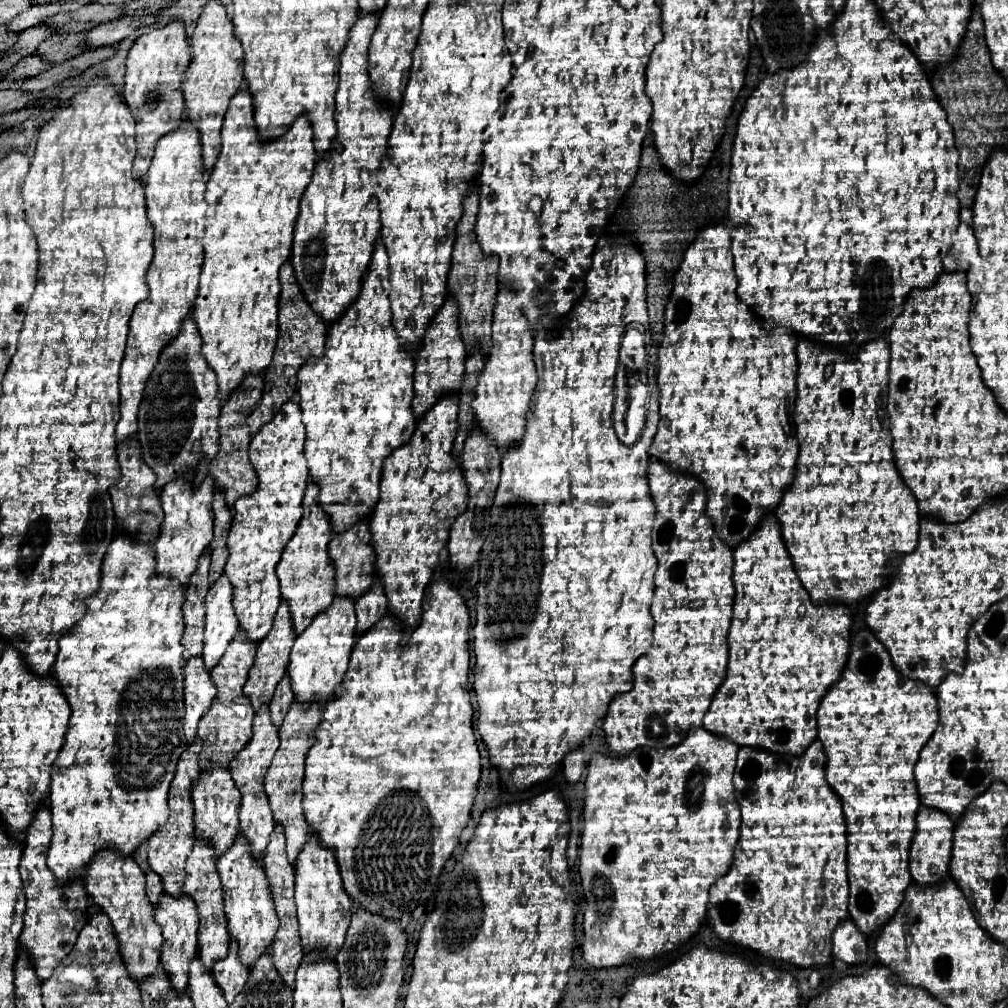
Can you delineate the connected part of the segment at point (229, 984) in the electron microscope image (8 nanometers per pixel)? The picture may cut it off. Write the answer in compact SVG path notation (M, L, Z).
M232 941L230 943L230 949L228 949L228 957L214 963L214 969L212 969L212 975L218 983L218 987L222 989L222 995L228 1003L234 1001L234 997L242 991L248 975L250 975L250 969L244 967L238 959L238 953L236 953L236 943Z

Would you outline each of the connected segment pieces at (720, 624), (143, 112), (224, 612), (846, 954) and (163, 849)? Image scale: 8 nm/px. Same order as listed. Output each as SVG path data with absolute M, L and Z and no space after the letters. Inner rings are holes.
M650 461L648 469L648 485L650 495L656 503L656 521L652 529L654 555L658 559L658 571L654 581L654 601L652 601L652 617L654 617L654 639L652 651L636 661L634 665L634 687L630 693L616 695L612 699L608 715L604 719L606 743L612 755L626 757L638 747L666 749L682 743L686 735L702 727L702 717L708 711L714 693L722 685L726 677L728 665L728 627L732 621L732 601L734 601L734 585L732 585L732 567L734 557L732 551L716 537L714 525L706 519L706 493L702 491L702 483L698 479L690 479L690 475L678 475L660 463Z
M172 21L164 29L148 29L130 49L126 59L126 85L124 85L124 103L128 105L136 121L136 145L138 153L134 159L134 179L144 181L148 173L156 141L172 131L176 131L184 117L184 99L182 99L182 73L190 65L190 45L186 39L184 25Z
M220 575L220 579L210 587L206 595L206 627L204 627L204 653L202 661L208 671L212 671L222 655L226 653L226 647L238 633L238 621L232 609L232 587L226 575Z
M846 919L842 921L832 937L834 943L834 957L842 959L848 965L862 965L868 959L868 945L866 937L856 929L856 925Z
M194 741L192 747L188 747L188 751L182 753L180 761L178 761L178 771L176 771L176 779L170 785L170 795L168 795L168 807L170 807L170 817L166 827L162 827L162 831L156 831L150 839L148 839L148 861L154 873L160 875L164 891L172 897L180 897L180 889L186 877L186 855L190 855L196 837L194 837L194 807L192 807L192 783L198 779L200 771L198 771L198 753L202 750L202 741Z

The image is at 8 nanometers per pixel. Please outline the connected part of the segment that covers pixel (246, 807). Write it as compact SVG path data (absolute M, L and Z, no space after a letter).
M262 707L262 711L258 711L258 715L254 717L254 735L250 739L250 743L236 755L234 763L230 763L230 773L232 779L236 783L236 787L242 793L242 805L240 805L240 831L246 837L246 841L250 843L250 851L254 855L254 859L262 859L266 853L266 845L270 841L270 835L274 831L274 819L272 819L272 811L266 803L266 793L264 793L264 777L266 771L272 763L272 757L280 745L278 739L278 729L272 725L270 719L270 711L268 707Z

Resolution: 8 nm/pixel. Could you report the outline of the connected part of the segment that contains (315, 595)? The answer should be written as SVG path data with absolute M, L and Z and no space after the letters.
M310 483L302 503L304 515L298 523L294 537L290 539L290 543L282 553L282 561L276 567L276 575L280 581L280 595L282 599L288 601L296 635L300 635L316 615L324 613L334 599L334 569L328 557L328 541L332 539L330 519L322 515L322 509L318 507L314 495L318 495L318 491L314 491L314 483Z

